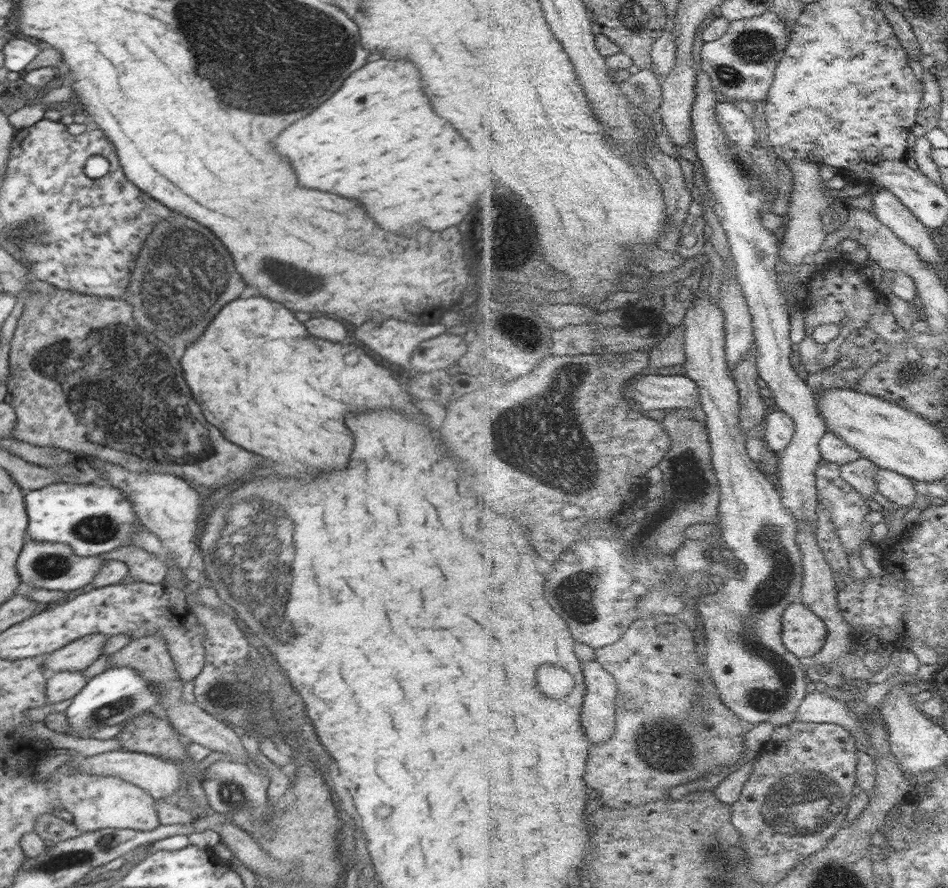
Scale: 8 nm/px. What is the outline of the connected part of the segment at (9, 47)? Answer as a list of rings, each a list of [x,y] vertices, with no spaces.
[[[15,38],[10,39],[1,49],[4,55],[4,67],[9,71],[20,73],[25,70],[46,47],[45,43],[35,42],[33,39]]]

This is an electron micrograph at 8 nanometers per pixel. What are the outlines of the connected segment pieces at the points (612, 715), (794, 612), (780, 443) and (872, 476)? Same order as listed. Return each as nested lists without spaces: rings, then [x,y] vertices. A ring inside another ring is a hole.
[[[598,660],[584,661],[588,694],[582,726],[594,745],[608,742],[618,730],[619,684],[616,677]]]
[[[803,602],[792,604],[783,619],[786,647],[799,658],[816,658],[825,649],[829,627],[824,619]]]
[[[773,407],[767,415],[762,433],[769,446],[782,454],[791,445],[796,431],[794,417],[782,409]]]
[[[862,457],[843,465],[843,475],[864,497],[873,499],[876,492],[881,490],[878,480],[881,469],[881,466],[870,458]]]

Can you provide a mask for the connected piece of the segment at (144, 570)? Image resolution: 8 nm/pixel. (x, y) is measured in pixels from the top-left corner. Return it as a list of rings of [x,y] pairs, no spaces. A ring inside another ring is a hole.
[[[136,545],[119,546],[116,550],[111,550],[110,554],[100,554],[100,558],[126,563],[129,575],[136,578],[136,581],[160,584],[165,582],[167,576],[164,560]]]

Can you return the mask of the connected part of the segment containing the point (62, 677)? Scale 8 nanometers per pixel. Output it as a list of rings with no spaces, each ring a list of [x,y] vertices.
[[[60,671],[50,674],[47,682],[48,704],[58,704],[68,698],[73,698],[86,686],[89,678],[84,671]]]

